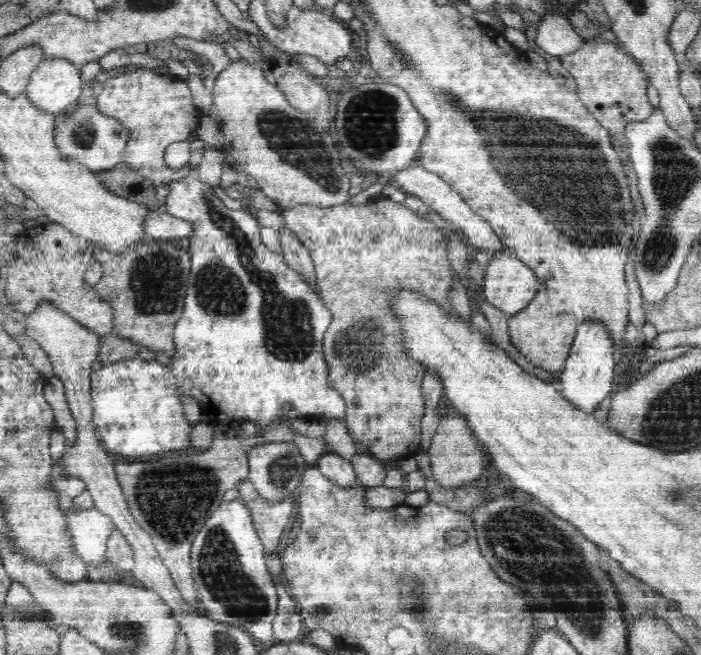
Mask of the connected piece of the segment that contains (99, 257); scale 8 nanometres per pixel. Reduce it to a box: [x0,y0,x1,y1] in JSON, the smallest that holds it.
[93,240,191,355]

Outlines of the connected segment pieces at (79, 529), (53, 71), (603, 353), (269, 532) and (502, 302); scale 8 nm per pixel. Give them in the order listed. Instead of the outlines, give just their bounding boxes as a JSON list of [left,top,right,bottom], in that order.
[[68,504,115,567],[25,59,84,115],[558,324,616,415],[234,478,294,555],[485,250,541,315]]

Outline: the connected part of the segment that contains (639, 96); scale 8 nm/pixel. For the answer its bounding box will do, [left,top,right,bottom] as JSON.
[561,38,654,155]

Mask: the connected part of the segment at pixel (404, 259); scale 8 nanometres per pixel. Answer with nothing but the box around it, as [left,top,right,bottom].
[282,196,456,462]

